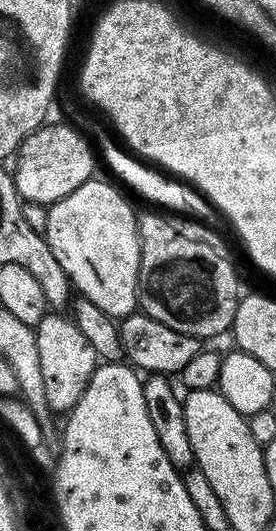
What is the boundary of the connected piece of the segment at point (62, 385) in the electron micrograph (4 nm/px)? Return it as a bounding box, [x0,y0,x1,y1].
[35,314,98,414]

